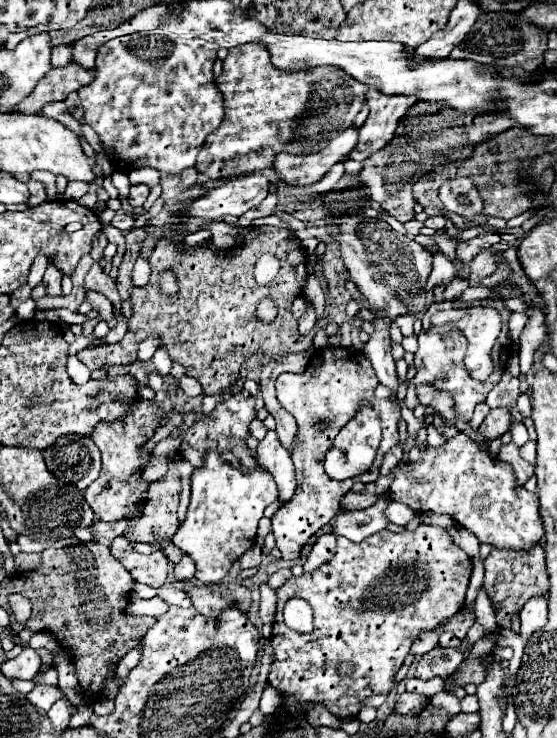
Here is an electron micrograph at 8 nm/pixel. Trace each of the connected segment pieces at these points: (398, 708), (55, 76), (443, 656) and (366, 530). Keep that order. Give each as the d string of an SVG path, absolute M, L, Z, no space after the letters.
M404 692L404 694L400 694L400 698L394 706L394 712L406 714L406 716L416 716L420 712L420 708L424 708L426 702L428 702L428 696L414 694L414 692Z
M70 62L62 68L52 68L52 72L48 72L48 76L44 76L44 80L40 80L40 84L32 90L32 96L20 102L16 110L24 114L38 114L44 104L64 100L70 92L76 92L78 88L90 84L94 76L96 68L86 70L76 62Z
M432 648L428 654L424 654L416 666L416 676L422 680L442 676L456 672L456 668L462 664L462 652L456 648Z
M378 498L378 502L372 504L370 508L348 510L348 512L338 514L336 520L332 522L334 532L352 542L362 542L364 538L386 530L390 524L390 520L384 514L388 504L390 504L390 500Z

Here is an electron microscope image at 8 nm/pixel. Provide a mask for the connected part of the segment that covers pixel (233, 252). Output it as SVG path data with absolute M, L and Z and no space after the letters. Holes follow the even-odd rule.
M258 226L258 228L242 232L240 238L242 238L240 244L236 244L230 250L222 250L222 252L210 248L206 242L202 242L202 244L194 246L192 250L188 250L188 248L182 246L184 242L178 242L172 236L160 238L156 248L152 250L152 256L150 256L152 274L150 274L148 284L146 286L136 286L130 292L132 318L128 322L126 336L116 344L102 344L102 346L94 346L94 348L84 348L76 356L90 370L106 366L106 364L132 364L136 360L138 344L146 336L158 334L160 344L168 350L170 358L174 362L180 362L186 368L186 374L194 376L202 384L204 394L220 394L228 386L236 384L236 380L240 376L238 374L240 364L242 364L246 354L258 352L258 350L262 350L266 356L286 354L292 348L292 344L300 338L298 322L292 316L292 302L294 302L296 296L302 294L302 290L306 286L306 280L308 280L308 254L306 254L306 250L302 248L302 244L296 238L290 238L290 232L286 228L278 228L278 226ZM264 252L274 254L280 260L282 268L280 268L280 274L272 282L260 286L254 280L254 264ZM164 268L172 268L176 272L176 276L178 276L180 290L178 290L178 294L174 298L162 296L158 292L158 288L156 288L158 286L158 274ZM262 298L272 298L276 302L276 306L278 306L278 316L272 322L262 322L256 316L256 308L258 308L258 302Z

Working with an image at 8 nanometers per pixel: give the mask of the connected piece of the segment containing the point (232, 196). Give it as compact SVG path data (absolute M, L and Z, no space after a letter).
M260 172L246 174L242 178L234 178L220 188L208 190L202 198L198 198L188 210L176 212L186 216L202 216L208 220L222 218L226 214L240 218L250 208L258 206L268 196L268 178Z

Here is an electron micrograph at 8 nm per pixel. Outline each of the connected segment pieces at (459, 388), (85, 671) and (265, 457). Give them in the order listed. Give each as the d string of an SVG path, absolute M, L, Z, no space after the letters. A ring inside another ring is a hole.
M500 298L475 300L472 304L468 304L462 300L433 303L422 319L423 330L420 332L420 334L418 334L418 352L416 352L416 356L414 356L416 376L414 376L414 380L410 380L410 384L408 384L408 394L406 394L406 398L404 398L404 404L406 404L410 410L414 410L414 408L420 404L420 402L418 402L418 394L416 394L416 388L418 388L418 384L430 384L430 386L434 386L434 388L444 388L444 390L446 390L446 392L448 392L448 394L454 398L454 402L456 402L454 410L456 410L456 416L458 416L460 420L470 420L470 418L472 418L472 412L474 412L474 406L486 400L486 394L488 394L488 392L490 392L490 390L492 390L492 388L498 384L498 380L500 380L500 378L502 378L502 374L504 374L504 366L506 366L506 358L508 358L508 352L506 352L504 344L510 344L510 338L508 338L508 318L510 318L510 314L512 314L512 312L510 312L510 310L504 306L504 300ZM484 304L485 306L498 308L498 312L502 314L502 332L500 332L500 338L496 340L496 344L502 344L502 350L500 350L500 348L498 348L496 352L492 350L494 372L490 374L490 378L488 378L488 380L480 382L480 380L474 380L474 378L468 374L468 370L464 368L464 364L462 364L462 362L452 362L452 360L450 360L450 362L446 362L446 364L444 364L444 358L446 358L446 355L448 358L464 359L468 343L466 338L456 327L449 329L449 339L448 337L443 338L443 332L438 334L438 332L436 332L436 326L431 326L430 319L432 314L441 310L469 308L470 306L479 306ZM456 340L457 352L448 352L448 350L456 348ZM447 341L449 341L448 345L446 343ZM444 343L446 350L444 350Z
M96 540L62 548L62 554L44 550L42 562L36 570L18 572L16 576L6 578L4 584L8 592L30 596L34 608L26 622L28 630L54 632L60 646L74 648L72 662L76 678L86 696L100 696L102 684L108 676L108 662L118 662L120 656L134 648L156 622L152 616L136 618L122 614L130 600L134 578L120 560L112 556L110 548Z
M268 430L266 438L260 440L260 446L256 448L256 462L274 476L280 492L278 500L282 502L290 500L296 488L294 466L292 466L290 452L280 444L274 430Z

